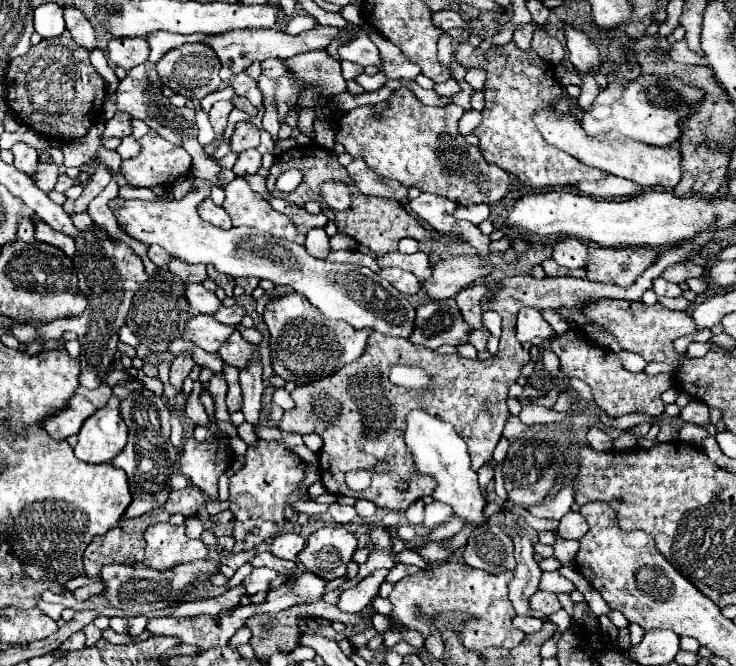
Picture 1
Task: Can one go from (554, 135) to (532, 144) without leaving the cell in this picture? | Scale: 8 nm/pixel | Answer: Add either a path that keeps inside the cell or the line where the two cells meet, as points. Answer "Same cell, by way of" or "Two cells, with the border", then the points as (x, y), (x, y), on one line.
Two cells, with the border (534, 114), (533, 123), (537, 126), (542, 138), (549, 145), (573, 156)

